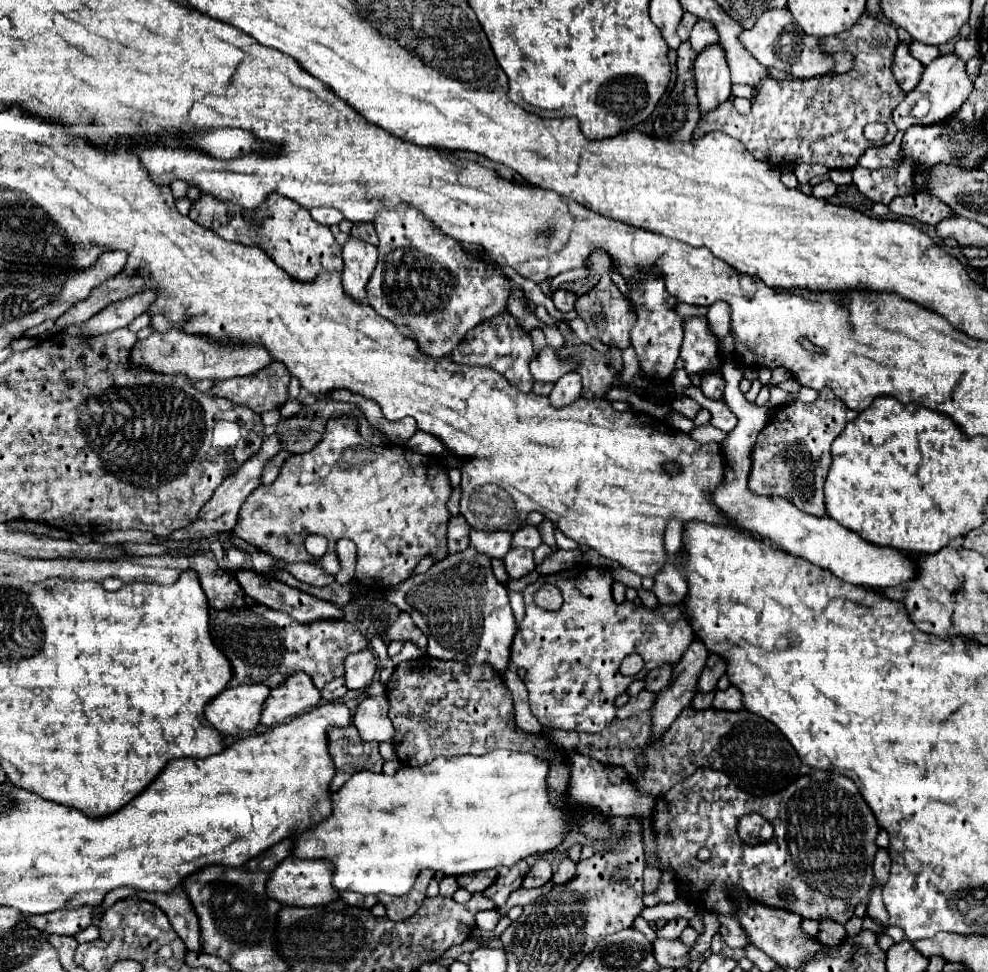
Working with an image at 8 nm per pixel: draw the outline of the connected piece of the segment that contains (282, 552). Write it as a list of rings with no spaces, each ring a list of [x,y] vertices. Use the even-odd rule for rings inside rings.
[[[353,415],[341,417],[347,419],[333,417],[327,423],[325,439],[321,439],[321,443],[313,447],[313,451],[287,457],[279,477],[269,487],[257,487],[257,491],[249,495],[239,511],[233,535],[241,537],[249,545],[275,559],[281,559],[285,563],[311,561],[329,575],[335,575],[339,571],[335,543],[345,537],[357,545],[359,581],[365,587],[395,587],[413,573],[415,565],[425,555],[433,555],[435,561],[441,561],[447,555],[449,511],[445,503],[451,495],[447,471],[435,457],[413,451],[407,453],[407,449],[403,447],[375,447],[367,441],[359,441],[357,419],[353,419]],[[309,535],[323,535],[329,541],[329,549],[323,557],[313,559],[303,547]]]

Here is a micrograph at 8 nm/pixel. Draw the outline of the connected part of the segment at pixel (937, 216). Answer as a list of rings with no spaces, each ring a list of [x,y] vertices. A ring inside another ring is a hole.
[[[927,193],[897,197],[895,201],[891,201],[889,209],[895,215],[913,217],[919,223],[927,223],[927,225],[933,225],[933,227],[937,223],[941,223],[943,219],[955,217],[951,207],[947,207],[945,203],[941,203],[941,199],[937,199],[935,195],[927,195]]]

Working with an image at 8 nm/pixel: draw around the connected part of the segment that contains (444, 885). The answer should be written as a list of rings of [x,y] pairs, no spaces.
[[[453,875],[443,877],[443,879],[439,881],[439,889],[441,889],[441,895],[443,895],[443,897],[451,897],[451,895],[459,889],[459,885],[457,885],[457,877],[453,877]]]

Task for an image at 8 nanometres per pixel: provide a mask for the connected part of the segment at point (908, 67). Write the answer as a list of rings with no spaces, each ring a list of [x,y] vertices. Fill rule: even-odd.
[[[903,43],[897,45],[893,73],[895,73],[895,79],[903,91],[913,91],[913,87],[917,87],[917,83],[921,81],[923,65],[909,55],[909,47]]]

